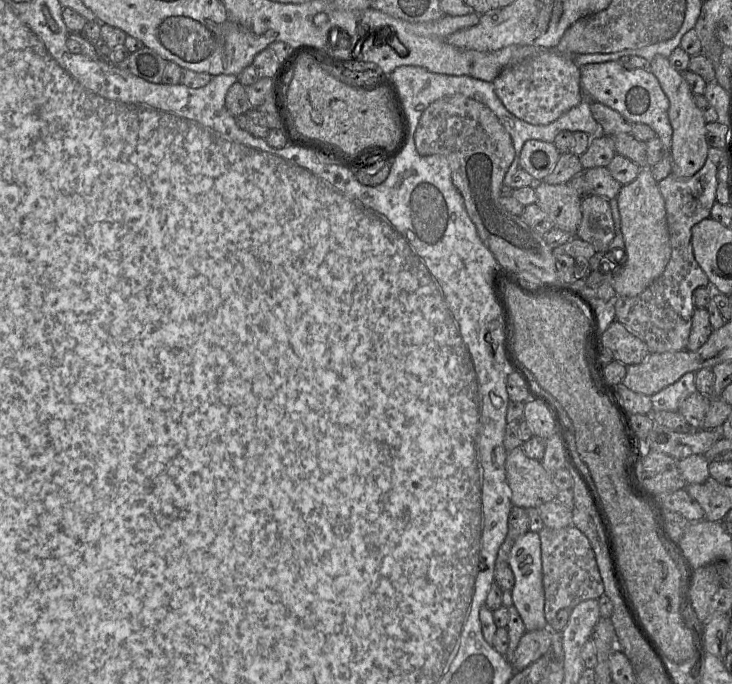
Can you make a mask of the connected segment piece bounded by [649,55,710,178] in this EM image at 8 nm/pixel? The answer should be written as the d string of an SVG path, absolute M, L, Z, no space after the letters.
M656 55L650 61L649 71L658 79L669 100L668 116L672 127L672 174L680 178L692 177L705 164L710 148L706 141L706 122L703 114L693 100L694 94L689 85L680 72L671 66L668 58Z

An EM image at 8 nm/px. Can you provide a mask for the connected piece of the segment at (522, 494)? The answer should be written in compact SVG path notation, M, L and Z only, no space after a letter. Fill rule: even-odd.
M521 447L507 453L505 468L512 506L538 508L556 499L557 490L551 473L541 461L526 456Z

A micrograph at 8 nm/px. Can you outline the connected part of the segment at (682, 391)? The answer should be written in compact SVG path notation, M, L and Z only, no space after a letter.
M688 372L675 383L650 397L653 410L678 412L680 404L695 392L695 373Z

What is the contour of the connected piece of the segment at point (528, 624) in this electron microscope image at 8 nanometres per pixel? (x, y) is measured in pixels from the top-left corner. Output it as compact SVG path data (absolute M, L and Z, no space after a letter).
M529 530L519 537L510 550L508 563L515 577L515 583L511 590L513 605L518 610L526 631L534 631L548 627L548 622L544 614L545 593L543 588L539 533Z

